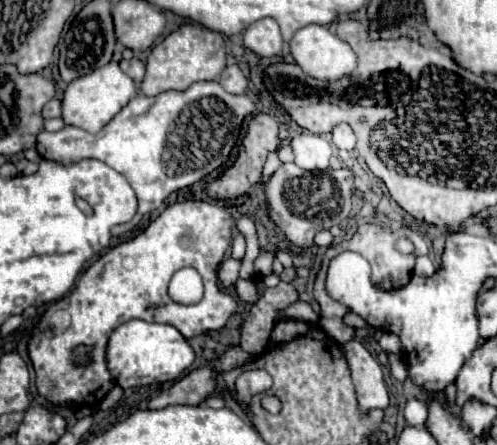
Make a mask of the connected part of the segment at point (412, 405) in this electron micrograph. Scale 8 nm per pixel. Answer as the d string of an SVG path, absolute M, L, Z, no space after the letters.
M411 398L411 400L407 400L403 414L405 414L407 424L419 428L419 426L423 426L423 422L425 422L425 418L427 418L427 408L425 408L423 402Z

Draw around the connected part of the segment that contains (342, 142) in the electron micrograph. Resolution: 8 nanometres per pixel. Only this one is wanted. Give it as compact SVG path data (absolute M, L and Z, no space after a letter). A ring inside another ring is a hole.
M337 124L333 130L331 130L331 136L333 136L333 144L337 148L353 148L355 146L355 134L353 130L349 128L349 124Z

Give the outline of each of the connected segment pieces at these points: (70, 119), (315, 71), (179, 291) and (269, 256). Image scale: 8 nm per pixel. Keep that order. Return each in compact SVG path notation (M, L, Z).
M109 62L105 68L97 68L87 76L81 76L73 80L61 100L61 118L67 126L77 126L83 128L91 134L99 132L131 98L135 96L135 84L133 80L121 72L117 62Z
M309 24L301 30L297 30L289 42L289 50L291 50L293 60L301 66L301 70L317 80L337 80L337 78L353 72L357 66L357 56L353 54L351 46L347 42L339 40L337 36L333 36L327 30L327 26L319 26L319 24Z
M191 267L181 268L169 282L169 296L179 304L195 304L203 297L202 280Z
M261 250L259 256L255 258L255 274L257 276L269 276L271 268L273 268L273 260L275 260L275 252L273 250Z

